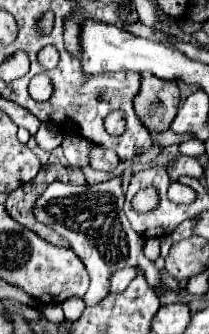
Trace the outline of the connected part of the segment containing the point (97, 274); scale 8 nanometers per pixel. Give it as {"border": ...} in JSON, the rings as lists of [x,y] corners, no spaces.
{"border":[[[112,178],[94,186],[72,186],[64,182],[52,182],[44,194],[38,196],[32,214],[38,222],[52,226],[62,238],[68,240],[70,248],[80,256],[88,274],[90,274],[90,288],[84,296],[86,306],[94,306],[108,294],[108,276],[124,266],[140,264],[146,272],[146,278],[152,286],[164,284],[168,290],[176,292],[178,282],[170,278],[164,270],[158,270],[142,252],[144,238],[134,232],[124,216],[122,210],[124,194],[120,178]]]}

